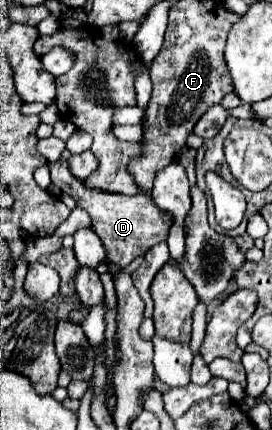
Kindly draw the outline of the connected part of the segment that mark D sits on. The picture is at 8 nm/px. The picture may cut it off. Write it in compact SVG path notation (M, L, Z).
M65 160L49 164L49 170L51 170L53 186L57 186L61 192L69 194L77 202L77 206L83 208L91 216L91 226L105 246L107 260L113 262L115 266L123 268L135 256L139 256L139 254L147 252L151 246L167 240L171 220L161 214L161 210L155 206L155 202L149 196L145 196L145 194L125 196L125 194L113 194L113 192L87 188L83 180L75 178L71 174L69 164Z

